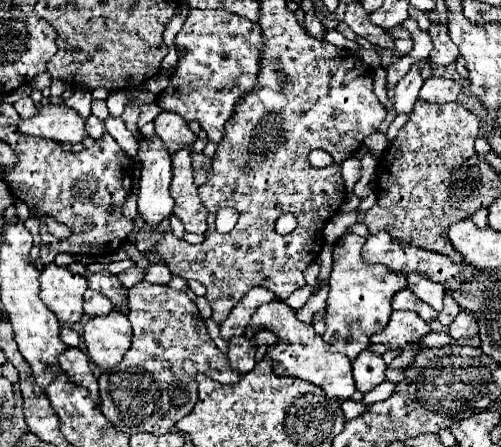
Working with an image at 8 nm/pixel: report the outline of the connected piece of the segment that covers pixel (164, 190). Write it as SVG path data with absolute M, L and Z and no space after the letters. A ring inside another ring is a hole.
M140 135L140 147L138 147L138 157L142 163L142 173L138 181L138 211L144 215L148 225L160 225L164 217L172 215L174 199L170 197L170 179L172 179L172 167L170 167L170 155L166 153L166 145L158 135L152 137L142 137Z

